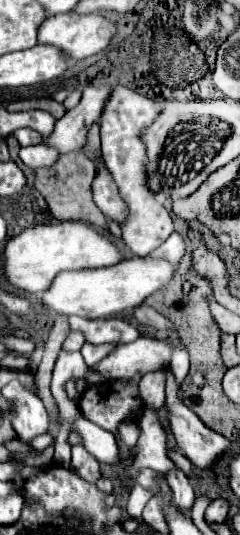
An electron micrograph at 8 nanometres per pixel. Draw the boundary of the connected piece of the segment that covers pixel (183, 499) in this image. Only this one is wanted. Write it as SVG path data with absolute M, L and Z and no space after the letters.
M180 470L166 472L166 482L168 482L168 486L170 486L172 492L174 492L174 498L172 498L172 500L174 500L176 504L180 504L184 512L190 510L192 504L194 504L194 490L192 490L192 486L190 486L186 474L180 472Z

